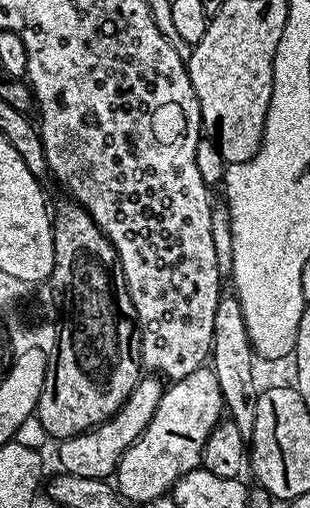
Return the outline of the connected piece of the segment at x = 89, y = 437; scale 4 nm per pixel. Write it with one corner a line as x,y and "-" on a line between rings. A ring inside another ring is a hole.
148,373
139,379
130,397
105,423
99,423
89,431
78,433
69,439
59,440
62,465
65,472
74,477
94,477
95,479
108,479
115,476
116,466
120,458
138,441
138,437
150,425
158,403
162,401
166,387
155,374

